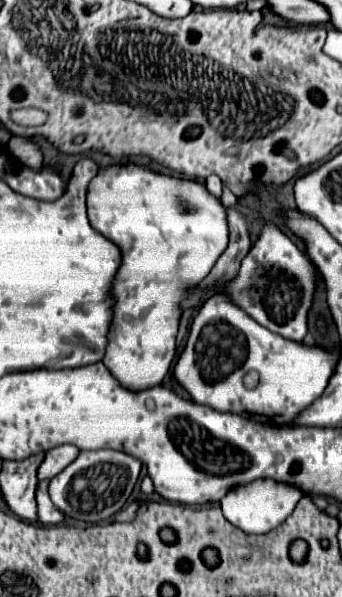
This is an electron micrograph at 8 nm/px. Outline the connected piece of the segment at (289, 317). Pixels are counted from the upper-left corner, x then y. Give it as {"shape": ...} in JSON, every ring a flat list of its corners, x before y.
{"shape":[[273,223,261,227,257,243,245,255,239,275,227,285,227,295,247,311,259,325,291,339,303,341,307,335,307,311,315,291,315,271,309,259,295,247,295,243]]}

